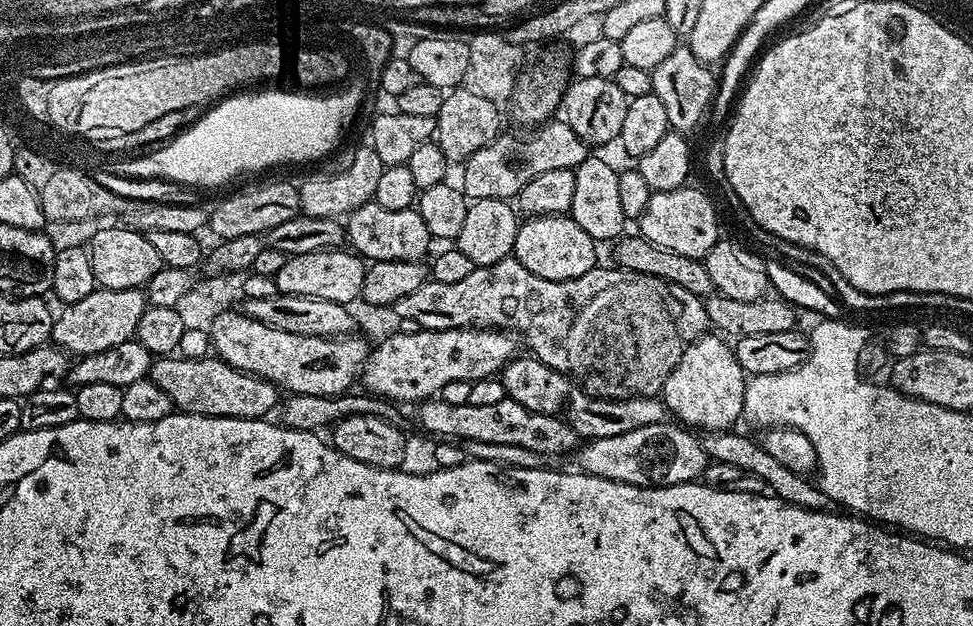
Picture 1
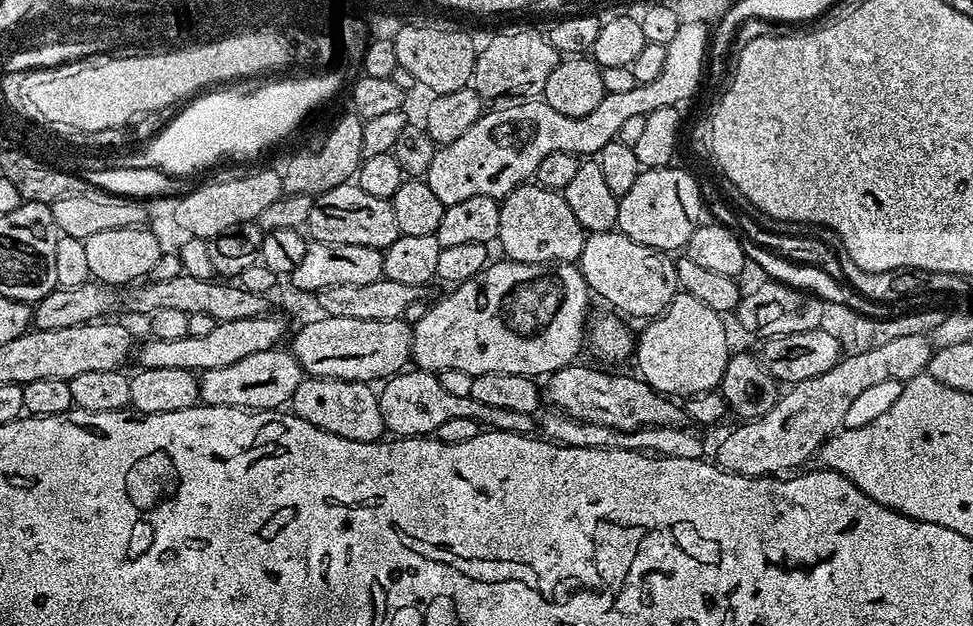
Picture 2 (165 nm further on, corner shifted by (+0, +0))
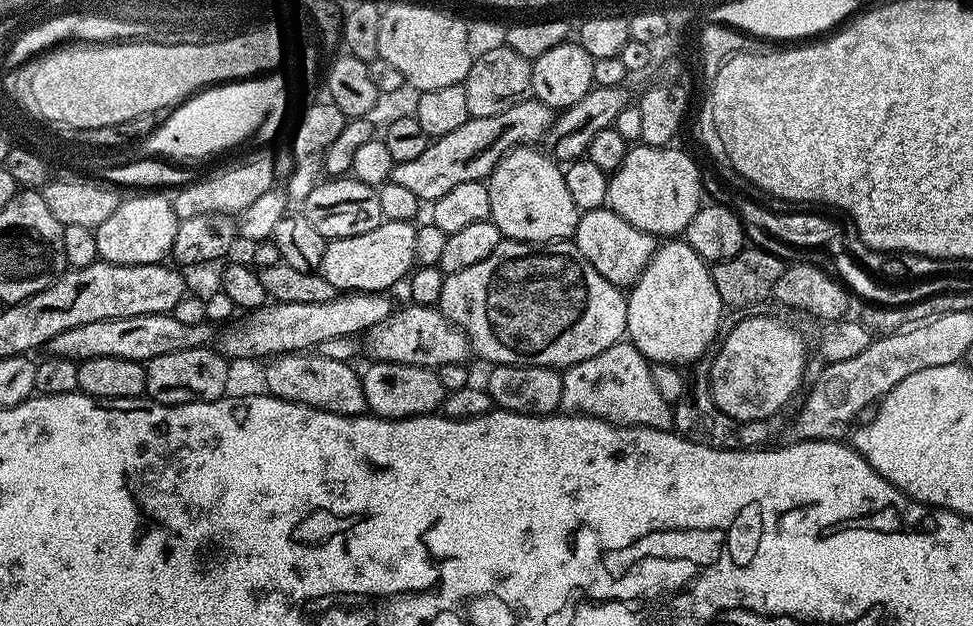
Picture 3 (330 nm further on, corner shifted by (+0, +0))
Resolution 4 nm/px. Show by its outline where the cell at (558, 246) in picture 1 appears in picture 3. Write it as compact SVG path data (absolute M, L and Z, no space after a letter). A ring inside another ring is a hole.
M521 146L510 150L498 162L498 166L486 183L490 194L490 218L498 226L505 240L517 240L527 244L549 244L555 240L572 240L580 221L580 209L566 186L564 168L547 151L539 152L536 146Z

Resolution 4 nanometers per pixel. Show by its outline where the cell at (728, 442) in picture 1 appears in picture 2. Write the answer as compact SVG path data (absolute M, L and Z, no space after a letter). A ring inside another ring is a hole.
M573 362L562 370L551 373L542 392L547 403L583 423L615 428L619 432L632 433L644 428L678 428L685 423L686 413L675 399L656 392L644 380L632 376L611 376L596 368L587 368L581 362Z

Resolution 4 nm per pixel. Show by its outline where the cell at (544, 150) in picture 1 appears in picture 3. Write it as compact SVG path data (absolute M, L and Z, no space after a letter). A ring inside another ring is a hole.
M517 99L516 103L510 105L502 114L486 118L471 117L451 134L435 137L428 148L418 154L418 158L410 158L410 162L397 164L392 169L390 180L406 186L420 202L437 200L442 198L442 194L450 194L454 186L462 186L462 182L487 181L507 152L543 141L551 129L553 119L553 109L547 108L540 100Z

